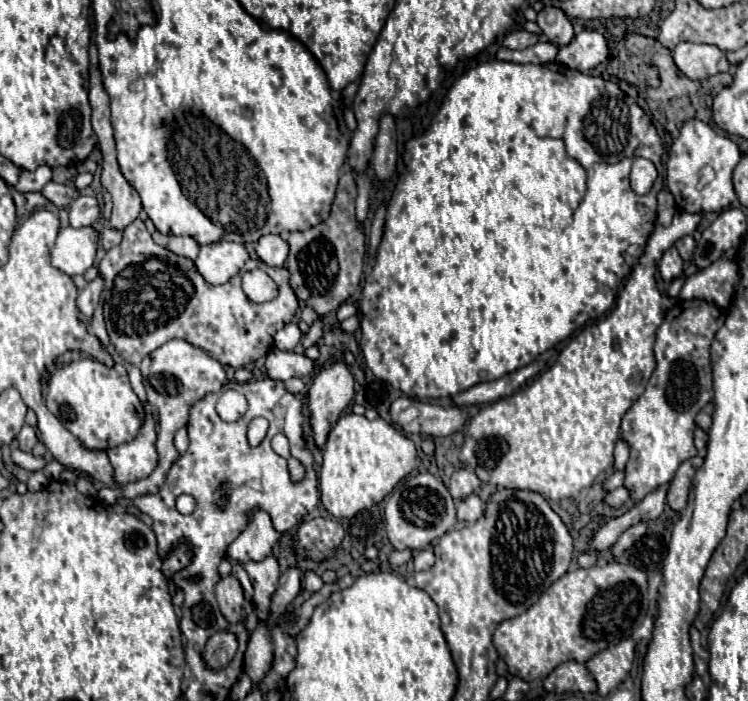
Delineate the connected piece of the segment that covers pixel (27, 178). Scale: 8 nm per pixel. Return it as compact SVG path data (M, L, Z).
M43 165L35 171L23 171L15 189L19 193L33 193L33 191L41 191L49 181L51 181L51 169Z

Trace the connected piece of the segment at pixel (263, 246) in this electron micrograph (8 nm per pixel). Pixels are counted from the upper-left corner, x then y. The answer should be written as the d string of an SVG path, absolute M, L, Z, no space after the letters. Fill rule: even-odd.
M263 235L255 251L263 263L271 267L283 267L289 255L289 243L281 235Z

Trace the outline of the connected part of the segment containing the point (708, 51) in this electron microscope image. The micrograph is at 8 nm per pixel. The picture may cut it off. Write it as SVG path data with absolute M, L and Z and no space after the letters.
M679 43L673 49L673 59L679 71L689 79L707 79L731 69L727 57L713 45Z

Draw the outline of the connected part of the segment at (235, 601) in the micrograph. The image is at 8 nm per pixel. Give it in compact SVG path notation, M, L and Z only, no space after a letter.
M223 577L215 585L215 597L219 601L219 609L229 619L229 623L237 623L243 615L243 587L235 577Z

